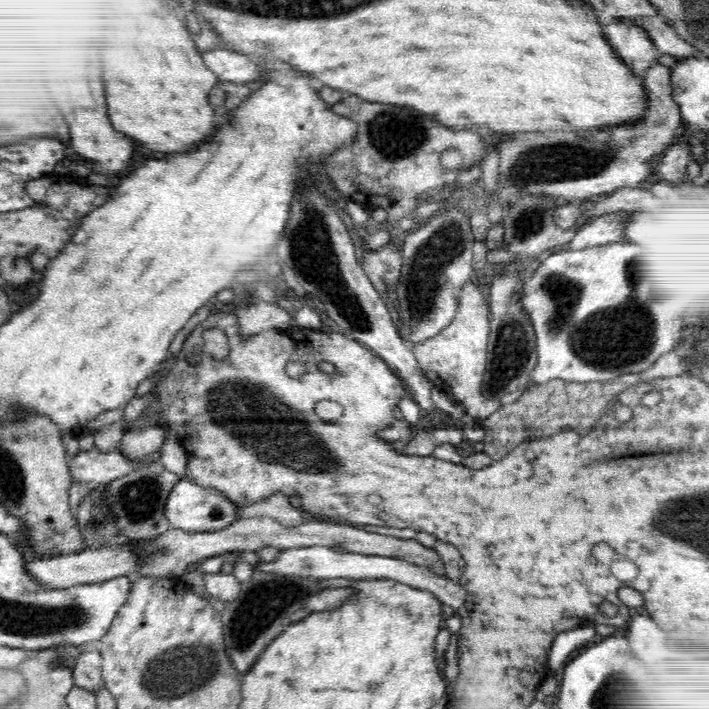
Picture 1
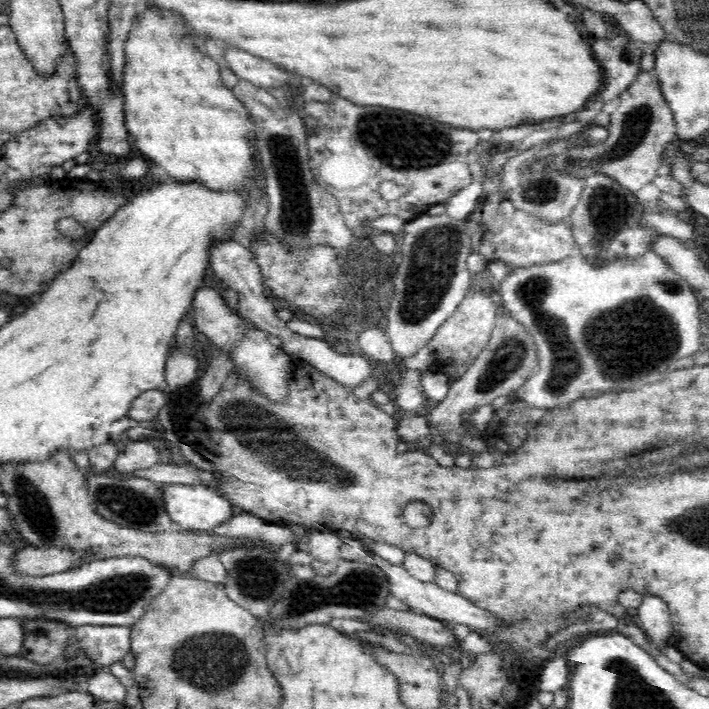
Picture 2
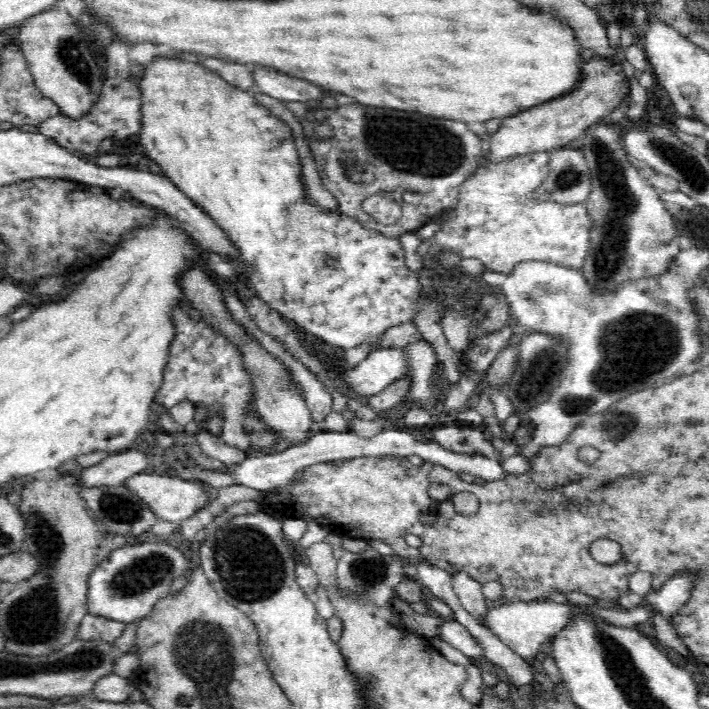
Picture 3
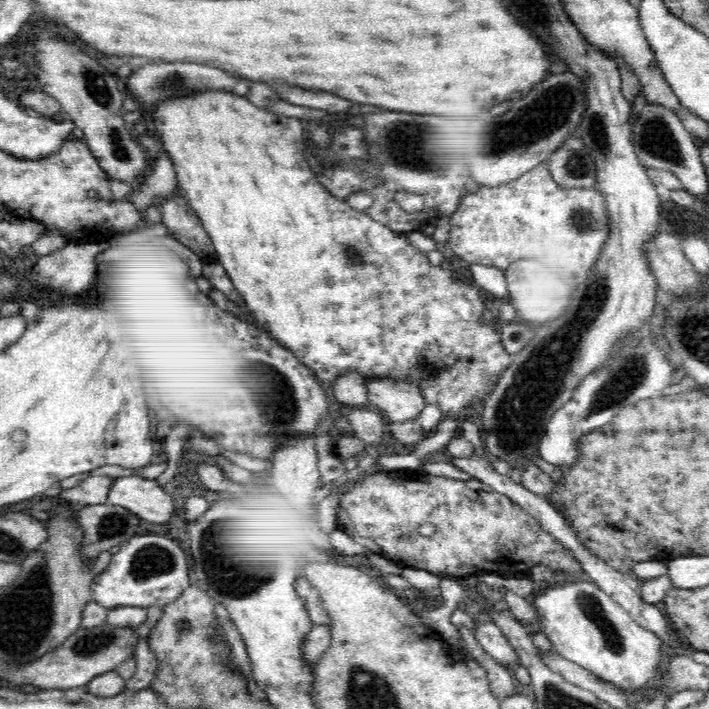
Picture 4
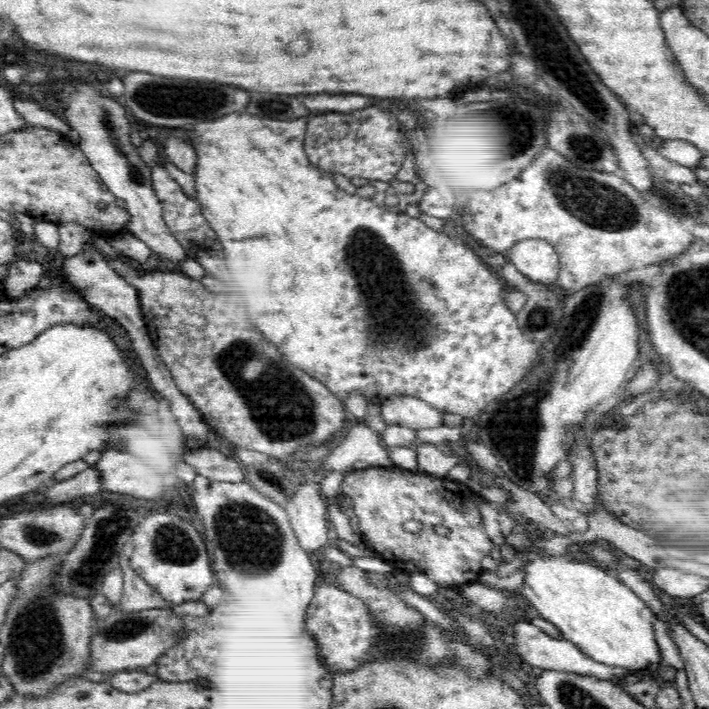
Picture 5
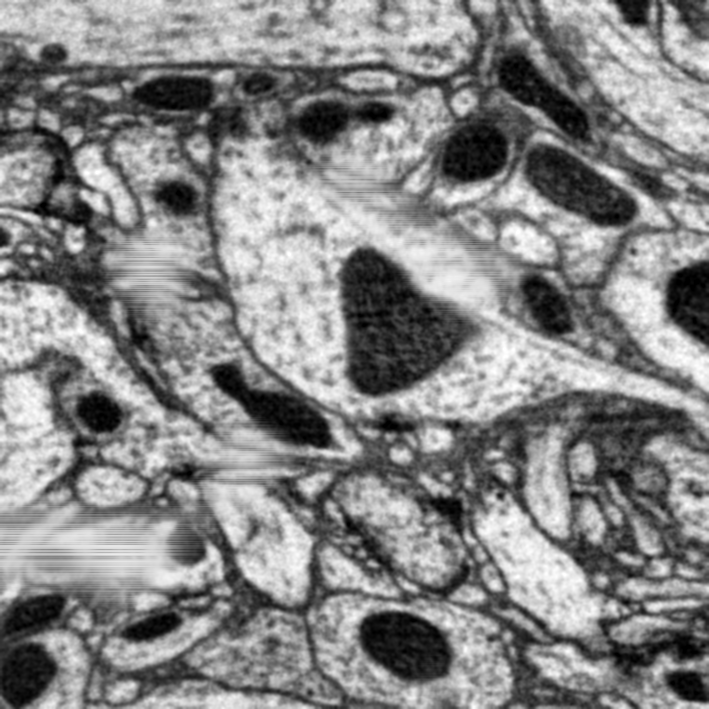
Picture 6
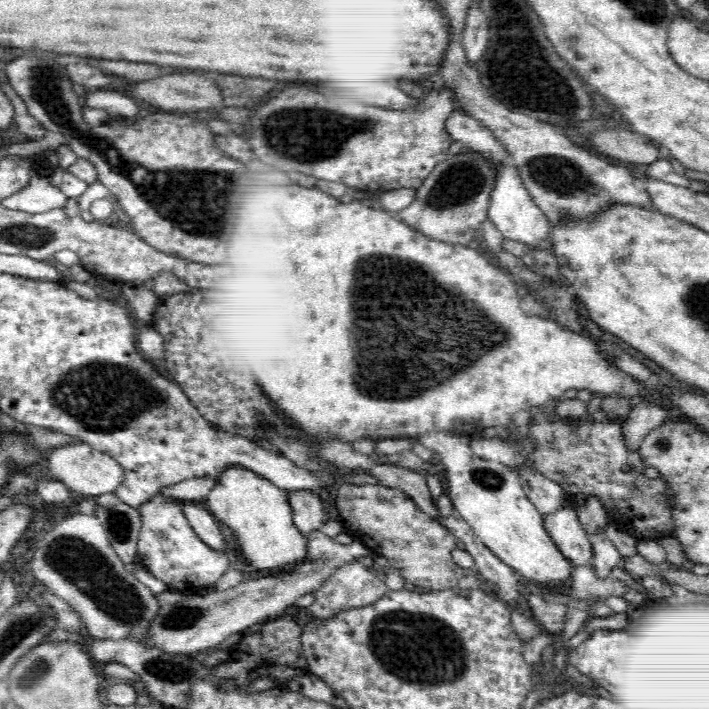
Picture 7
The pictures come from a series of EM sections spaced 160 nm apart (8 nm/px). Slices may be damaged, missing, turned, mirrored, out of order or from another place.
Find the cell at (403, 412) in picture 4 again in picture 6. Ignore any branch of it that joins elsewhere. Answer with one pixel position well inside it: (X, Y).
(434, 437)

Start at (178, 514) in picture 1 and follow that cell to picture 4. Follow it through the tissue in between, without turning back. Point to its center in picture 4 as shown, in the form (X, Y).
(144, 497)

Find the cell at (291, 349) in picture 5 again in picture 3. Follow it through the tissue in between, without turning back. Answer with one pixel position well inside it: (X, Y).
(340, 283)

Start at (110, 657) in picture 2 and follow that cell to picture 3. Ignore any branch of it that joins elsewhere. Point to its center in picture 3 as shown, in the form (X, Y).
(93, 628)

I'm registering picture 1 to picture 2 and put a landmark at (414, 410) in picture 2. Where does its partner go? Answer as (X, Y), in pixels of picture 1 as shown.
(428, 413)

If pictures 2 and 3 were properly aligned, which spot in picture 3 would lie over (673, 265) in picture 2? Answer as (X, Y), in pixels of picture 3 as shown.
(680, 268)

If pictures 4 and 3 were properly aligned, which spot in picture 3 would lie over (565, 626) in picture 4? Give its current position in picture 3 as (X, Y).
(563, 632)

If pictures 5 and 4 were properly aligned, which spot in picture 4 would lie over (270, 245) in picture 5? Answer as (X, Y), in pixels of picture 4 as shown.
(259, 248)

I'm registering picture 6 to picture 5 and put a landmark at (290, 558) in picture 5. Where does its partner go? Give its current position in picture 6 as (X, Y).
(298, 556)

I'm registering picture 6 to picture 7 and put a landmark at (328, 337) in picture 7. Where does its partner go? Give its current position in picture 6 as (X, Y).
(327, 342)

